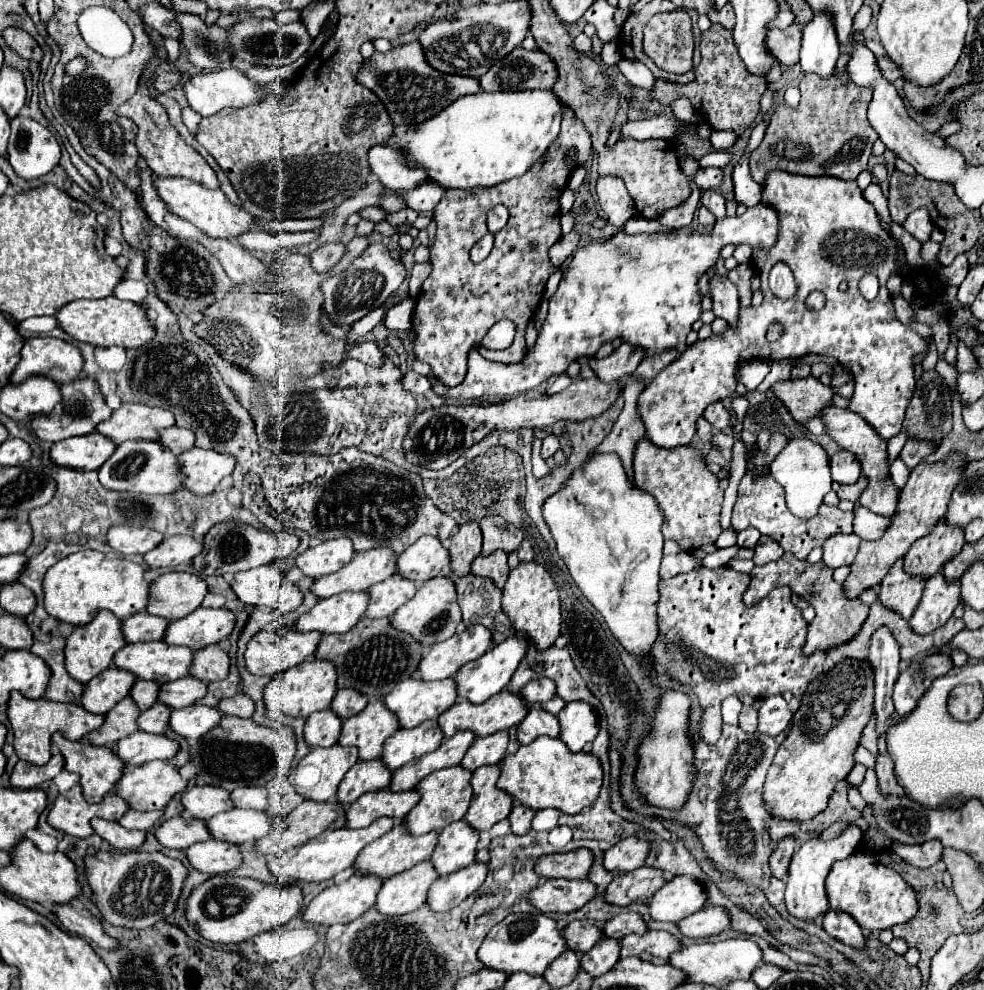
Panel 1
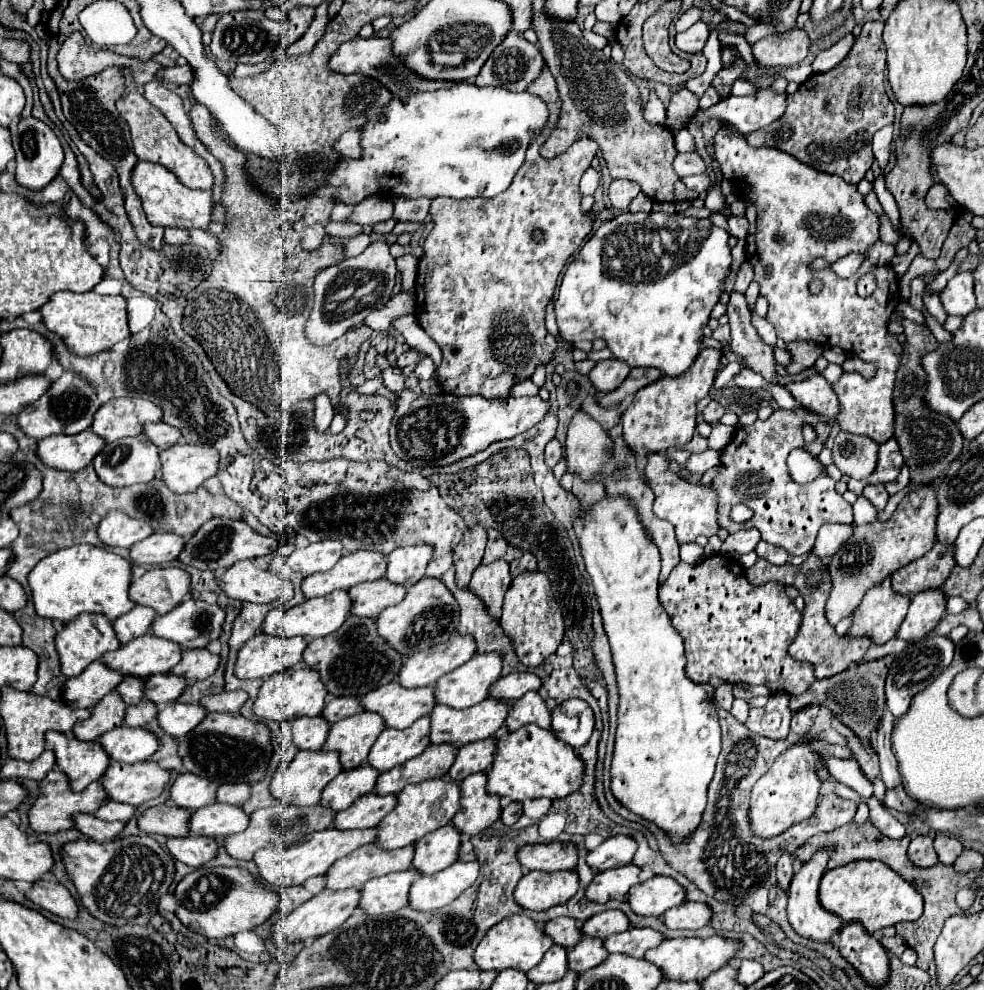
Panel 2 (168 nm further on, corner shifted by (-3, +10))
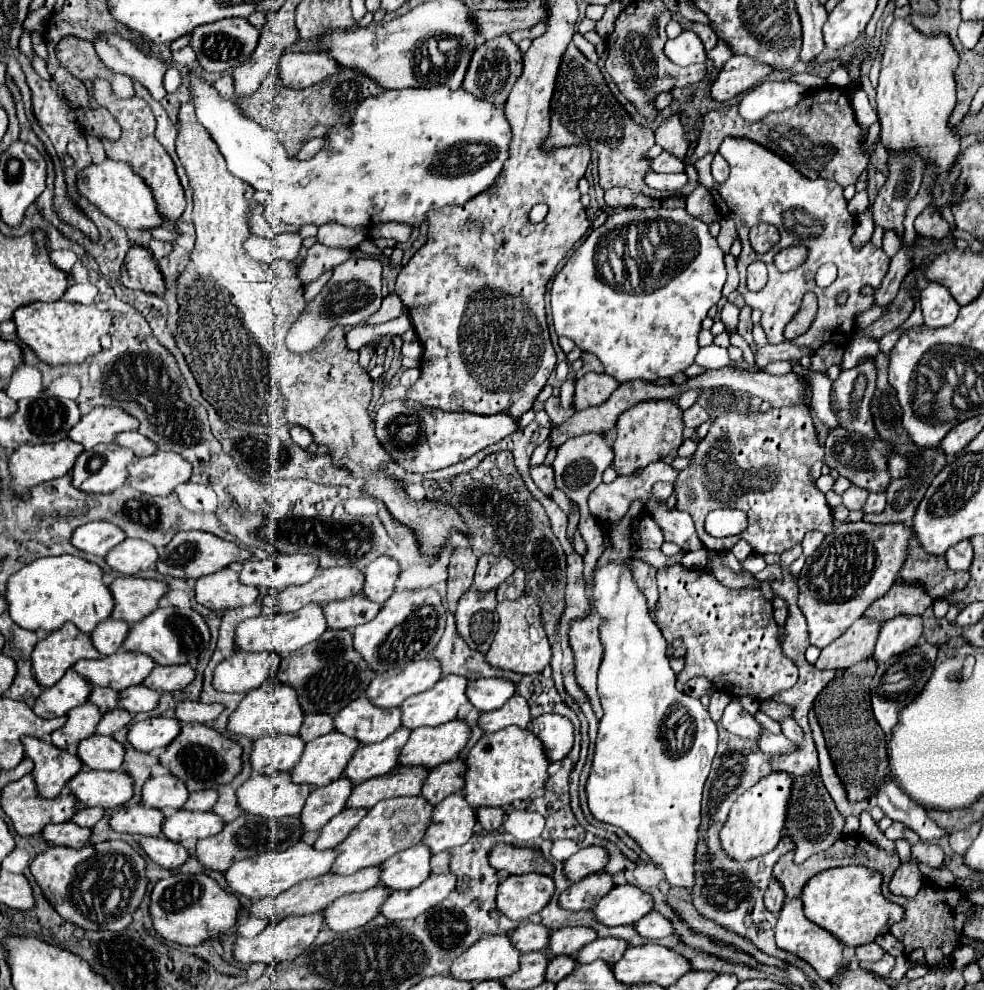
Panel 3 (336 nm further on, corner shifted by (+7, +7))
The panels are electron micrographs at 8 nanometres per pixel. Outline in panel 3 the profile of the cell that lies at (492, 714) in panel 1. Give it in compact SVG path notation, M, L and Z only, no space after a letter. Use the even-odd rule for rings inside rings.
M450 720L436 728L416 728L400 752L400 764L434 768L442 762L458 758L472 730L466 720Z

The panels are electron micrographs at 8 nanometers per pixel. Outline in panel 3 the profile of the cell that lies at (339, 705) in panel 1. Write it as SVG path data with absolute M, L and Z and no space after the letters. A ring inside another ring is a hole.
M308 714L300 728L300 736L302 740L310 742L332 730L334 730L334 718L330 714Z

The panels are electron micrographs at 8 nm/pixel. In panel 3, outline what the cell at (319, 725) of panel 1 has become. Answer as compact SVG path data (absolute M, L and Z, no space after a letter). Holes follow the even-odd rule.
M278 734L262 737L253 744L252 768L256 774L272 774L272 772L290 772L300 760L306 742L300 736Z

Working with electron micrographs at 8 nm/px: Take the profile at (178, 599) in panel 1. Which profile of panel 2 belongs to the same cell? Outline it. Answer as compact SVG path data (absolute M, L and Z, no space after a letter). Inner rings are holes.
M180 567L150 569L142 577L132 579L128 591L136 605L150 607L158 615L176 607L186 593L190 593L190 575Z

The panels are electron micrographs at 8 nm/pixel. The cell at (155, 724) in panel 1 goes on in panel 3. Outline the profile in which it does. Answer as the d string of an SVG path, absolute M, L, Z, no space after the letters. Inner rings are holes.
M122 708L110 710L110 712L106 712L104 718L100 720L100 724L98 724L98 734L112 736L114 732L126 728L130 722L132 722L132 714L130 714L130 712L122 710Z

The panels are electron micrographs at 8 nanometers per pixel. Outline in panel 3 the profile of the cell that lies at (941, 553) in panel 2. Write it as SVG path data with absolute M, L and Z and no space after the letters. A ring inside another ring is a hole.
M896 580L894 586L880 596L870 608L866 608L866 616L876 618L880 622L890 620L898 614L924 614L924 610L932 604L926 588L922 584Z

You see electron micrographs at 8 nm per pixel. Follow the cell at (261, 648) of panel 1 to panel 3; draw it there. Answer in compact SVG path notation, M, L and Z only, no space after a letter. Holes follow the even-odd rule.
M234 652L214 672L214 688L222 692L250 692L268 680L272 668L280 664L280 654Z

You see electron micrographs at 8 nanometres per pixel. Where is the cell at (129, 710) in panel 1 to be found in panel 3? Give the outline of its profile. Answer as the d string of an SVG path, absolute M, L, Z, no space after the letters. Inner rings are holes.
M86 702L82 706L76 706L74 710L68 712L68 722L56 732L52 732L50 742L62 750L74 752L80 740L96 734L96 726L100 720L102 720L102 712L98 710L96 704Z

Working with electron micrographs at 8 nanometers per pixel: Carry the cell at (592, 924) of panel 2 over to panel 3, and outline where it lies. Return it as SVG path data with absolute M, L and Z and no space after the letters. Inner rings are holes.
M566 926L560 930L552 932L552 940L548 944L548 954L558 956L558 954L568 954L572 958L578 956L580 948L590 944L596 938L596 930L588 926Z

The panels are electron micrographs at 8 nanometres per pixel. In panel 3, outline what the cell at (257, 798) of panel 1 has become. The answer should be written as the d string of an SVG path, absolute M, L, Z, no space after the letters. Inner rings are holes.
M202 790L202 792L192 792L190 800L186 802L188 810L212 810L212 806L218 802L218 792L216 790Z

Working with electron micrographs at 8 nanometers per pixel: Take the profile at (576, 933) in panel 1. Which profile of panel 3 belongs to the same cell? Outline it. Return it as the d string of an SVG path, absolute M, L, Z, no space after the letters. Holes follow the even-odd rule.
M522 922L512 934L510 938L514 940L514 946L520 952L532 952L532 950L546 950L548 942L550 942L550 934L552 930L542 926L542 924L534 924L534 922Z

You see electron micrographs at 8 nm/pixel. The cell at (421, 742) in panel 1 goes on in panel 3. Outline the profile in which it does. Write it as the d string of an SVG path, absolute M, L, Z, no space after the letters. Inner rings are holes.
M398 728L390 738L376 742L376 744L364 744L358 748L348 762L344 776L352 780L352 784L360 784L364 780L384 776L386 772L394 770L398 766L398 756L404 744L410 738L410 728Z

